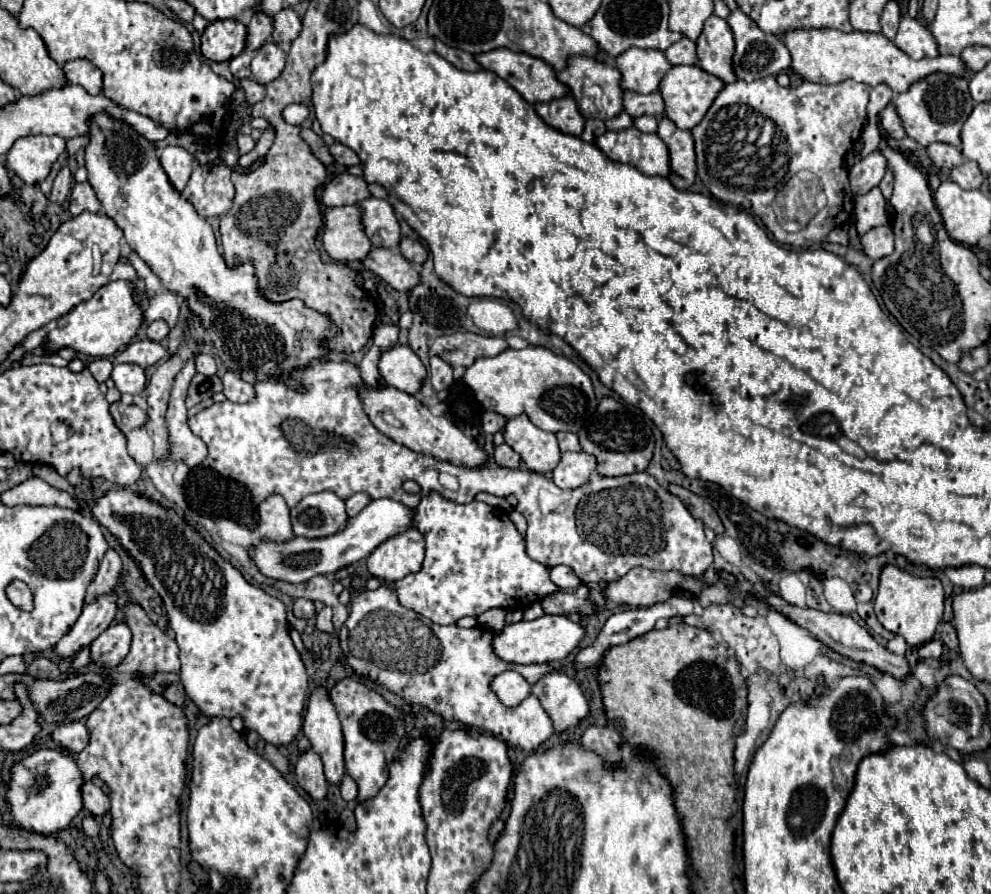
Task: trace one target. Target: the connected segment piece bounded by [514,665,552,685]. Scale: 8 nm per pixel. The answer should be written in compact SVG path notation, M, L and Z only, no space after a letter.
M514 665L514 671L522 673L524 679L526 679L530 685L534 685L544 673L552 671L552 667L550 667L550 665Z

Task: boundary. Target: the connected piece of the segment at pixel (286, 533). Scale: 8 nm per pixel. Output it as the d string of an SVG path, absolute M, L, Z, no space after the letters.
M272 493L264 503L258 505L258 533L270 541L288 541L292 533L290 509L278 493Z

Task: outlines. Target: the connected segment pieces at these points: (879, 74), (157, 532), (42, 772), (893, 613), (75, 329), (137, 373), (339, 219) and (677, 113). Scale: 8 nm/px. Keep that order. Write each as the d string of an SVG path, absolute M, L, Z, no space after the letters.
M788 29L780 35L782 43L788 47L792 55L790 71L796 73L802 81L832 85L844 79L854 79L868 85L888 83L894 93L906 91L914 81L930 75L934 71L944 71L950 75L968 77L970 73L964 71L960 57L934 57L934 59L920 59L914 61L904 51L900 51L890 39L880 33L844 33L836 29Z
M120 489L120 491L108 491L106 495L102 495L94 505L92 505L92 515L108 529L112 531L118 539L120 539L120 545L134 557L138 559L140 567L142 567L142 573L144 577L152 583L152 587L160 593L164 605L166 605L166 611L168 611L168 621L170 621L170 629L174 631L174 639L180 647L180 661L182 661L182 669L180 669L180 679L182 679L182 685L186 689L186 693L190 695L190 699L200 707L202 713L206 713L208 717L236 717L236 715L242 715L244 717L244 725L248 729L254 729L266 743L272 743L276 747L280 745L288 745L294 741L294 737L300 733L302 729L302 711L304 711L304 703L306 703L306 693L308 693L308 675L306 675L306 669L304 669L304 663L302 663L302 657L298 655L298 651L294 649L292 645L292 639L288 635L288 619L286 619L286 607L282 601L270 597L268 593L264 593L262 589L250 585L242 573L238 569L234 569L228 561L224 561L206 541L202 541L202 537L188 525L184 523L174 511L168 511L160 505L156 505L154 501L150 499L144 499L128 489Z
M38 749L14 763L10 783L6 787L6 803L10 805L12 823L24 831L38 835L54 835L70 827L72 819L84 809L80 787L86 779L74 755L60 749Z
M886 565L880 575L880 587L878 595L874 599L876 603L876 617L894 635L902 635L908 645L924 645L928 643L944 613L944 591L942 583L936 577L914 577L896 565Z
M110 281L100 287L92 299L82 301L72 311L58 317L52 325L56 327L50 327L44 339L44 349L48 355L54 355L64 347L72 347L74 351L90 357L110 357L124 349L132 337L136 337L136 331L142 325L142 309L132 301L132 283Z
M122 363L116 365L112 371L112 381L120 393L138 395L146 387L144 369L136 363Z
M356 205L326 209L322 225L322 245L332 261L350 263L362 261L372 243L360 225L360 211Z
M674 65L660 81L660 95L664 99L664 117L672 119L680 129L688 131L694 129L702 121L702 117L706 115L708 107L712 105L722 87L724 83L718 77L702 71L696 65Z

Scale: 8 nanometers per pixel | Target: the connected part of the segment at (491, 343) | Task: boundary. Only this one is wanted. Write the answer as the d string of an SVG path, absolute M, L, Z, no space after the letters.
M452 333L442 335L440 339L432 341L430 357L440 355L446 363L450 363L456 371L456 379L462 377L464 369L472 365L478 357L492 357L504 351L508 345L504 337L484 337L476 333Z

